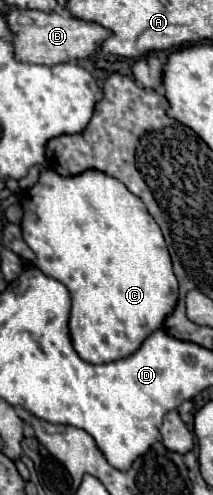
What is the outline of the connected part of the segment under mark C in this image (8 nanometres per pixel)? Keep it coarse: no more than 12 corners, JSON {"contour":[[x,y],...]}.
{"contour":[[42,171],[22,195],[38,269],[72,295],[88,363],[176,305],[160,227],[124,183]]}

